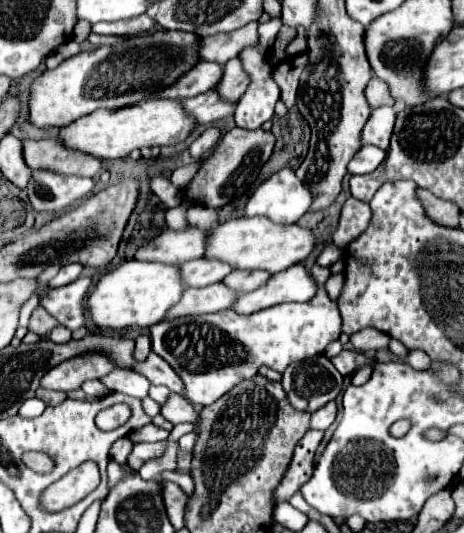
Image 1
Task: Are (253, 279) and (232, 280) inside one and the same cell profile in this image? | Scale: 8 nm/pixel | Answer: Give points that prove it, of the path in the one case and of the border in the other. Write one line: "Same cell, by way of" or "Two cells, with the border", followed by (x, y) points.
Same cell, by way of (243, 281)

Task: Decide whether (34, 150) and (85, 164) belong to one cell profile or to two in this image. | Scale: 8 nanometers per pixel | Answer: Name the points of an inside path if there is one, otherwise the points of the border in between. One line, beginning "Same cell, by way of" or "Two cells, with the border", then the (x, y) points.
Same cell, by way of (59, 163)

